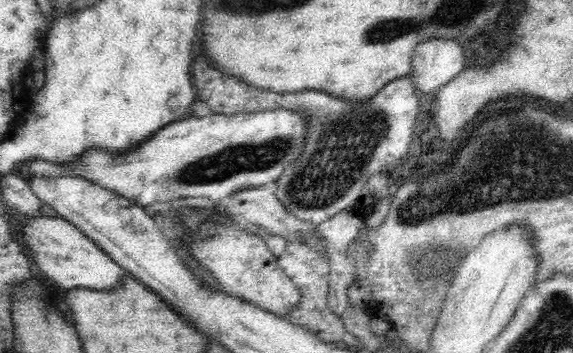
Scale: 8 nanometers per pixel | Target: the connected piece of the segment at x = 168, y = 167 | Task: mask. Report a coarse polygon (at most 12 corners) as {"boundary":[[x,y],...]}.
{"boundary":[[290,110],[188,117],[132,151],[35,159],[146,208],[218,204],[290,165]]}

